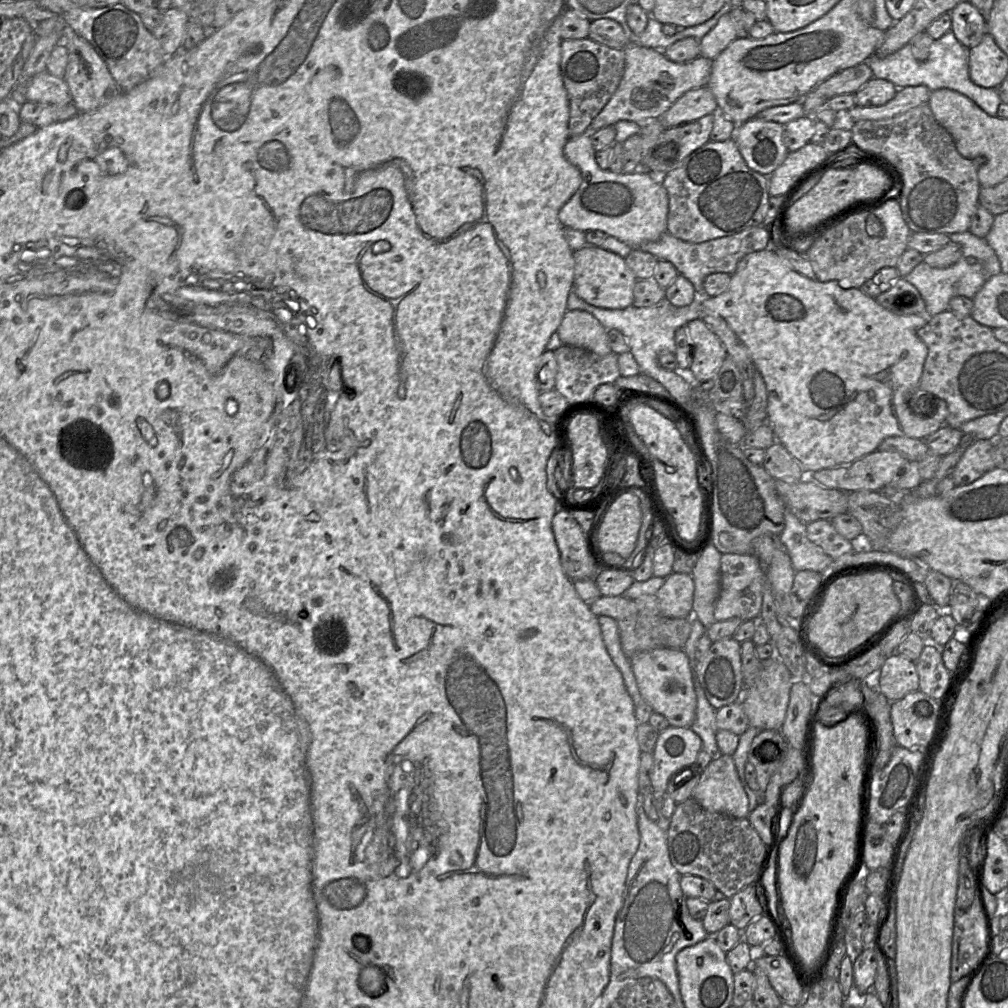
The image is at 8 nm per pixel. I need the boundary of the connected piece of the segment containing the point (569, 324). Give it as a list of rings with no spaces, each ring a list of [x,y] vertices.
[[[567,310],[557,332],[562,345],[581,347],[598,355],[611,353],[606,328],[585,310]]]

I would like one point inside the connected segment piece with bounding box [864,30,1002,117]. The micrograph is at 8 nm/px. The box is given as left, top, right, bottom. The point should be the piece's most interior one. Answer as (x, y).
(947, 66)

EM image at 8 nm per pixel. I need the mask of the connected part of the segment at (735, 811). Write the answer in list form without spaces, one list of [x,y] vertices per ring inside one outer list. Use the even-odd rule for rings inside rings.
[[[719,752],[712,758],[701,772],[692,798],[710,812],[736,818],[749,815],[749,800],[731,755]]]

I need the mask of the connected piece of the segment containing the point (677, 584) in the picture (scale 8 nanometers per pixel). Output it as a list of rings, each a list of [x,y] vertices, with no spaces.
[[[672,572],[659,588],[659,609],[668,618],[692,618],[694,580],[691,574]]]

